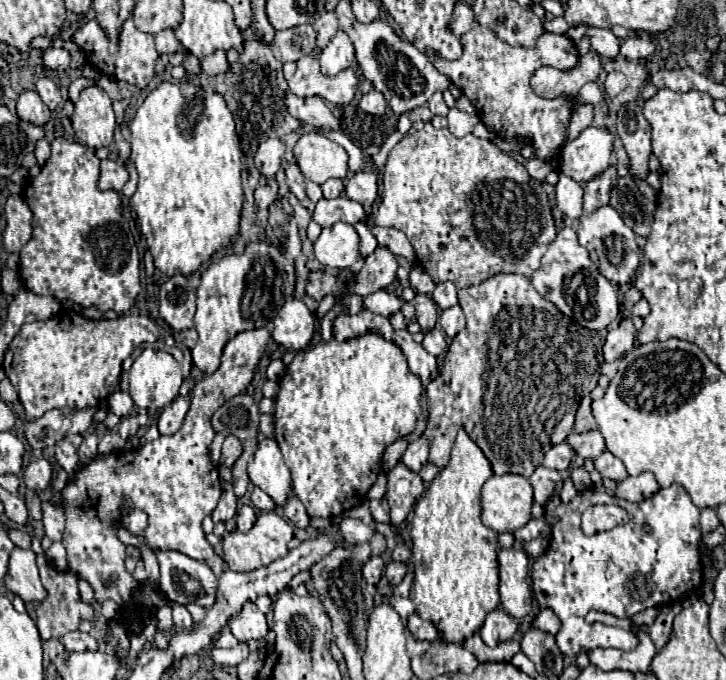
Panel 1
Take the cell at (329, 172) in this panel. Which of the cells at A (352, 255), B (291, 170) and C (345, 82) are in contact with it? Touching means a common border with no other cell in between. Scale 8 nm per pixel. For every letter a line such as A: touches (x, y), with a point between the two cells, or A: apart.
A: apart
B: touches (300, 169)
C: apart

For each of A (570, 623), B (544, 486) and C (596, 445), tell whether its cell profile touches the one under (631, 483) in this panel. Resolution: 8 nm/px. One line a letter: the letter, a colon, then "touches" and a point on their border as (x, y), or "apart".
A: touches (635, 501)
B: apart
C: apart

